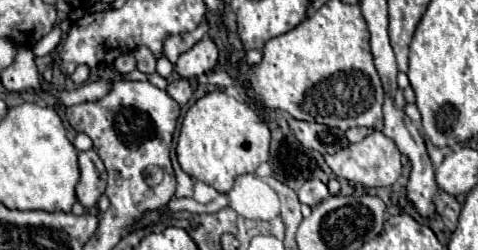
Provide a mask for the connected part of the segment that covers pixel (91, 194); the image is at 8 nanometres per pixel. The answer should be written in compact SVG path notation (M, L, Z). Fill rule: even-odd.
M95 149L79 153L79 167L83 173L77 185L77 199L89 209L97 205L97 199L105 193L107 171Z

